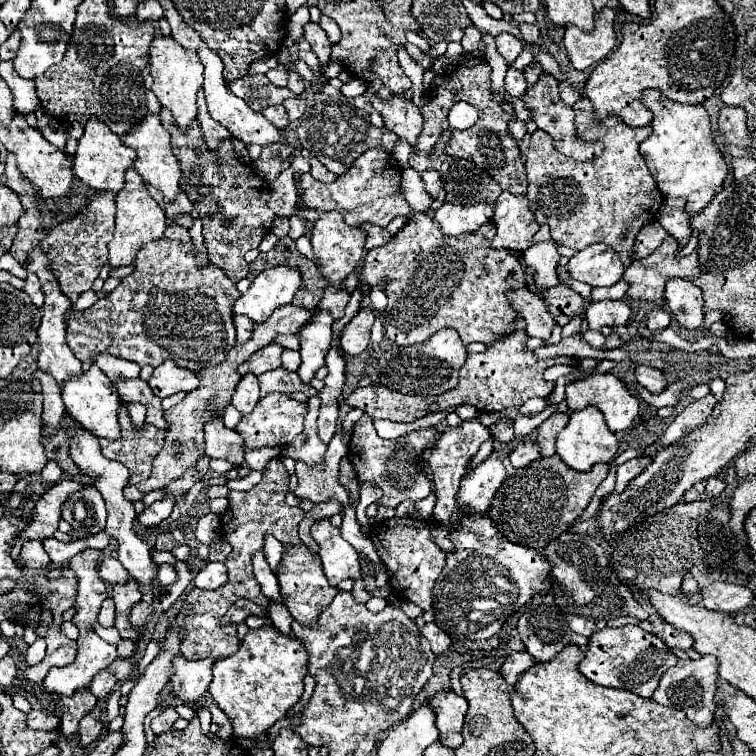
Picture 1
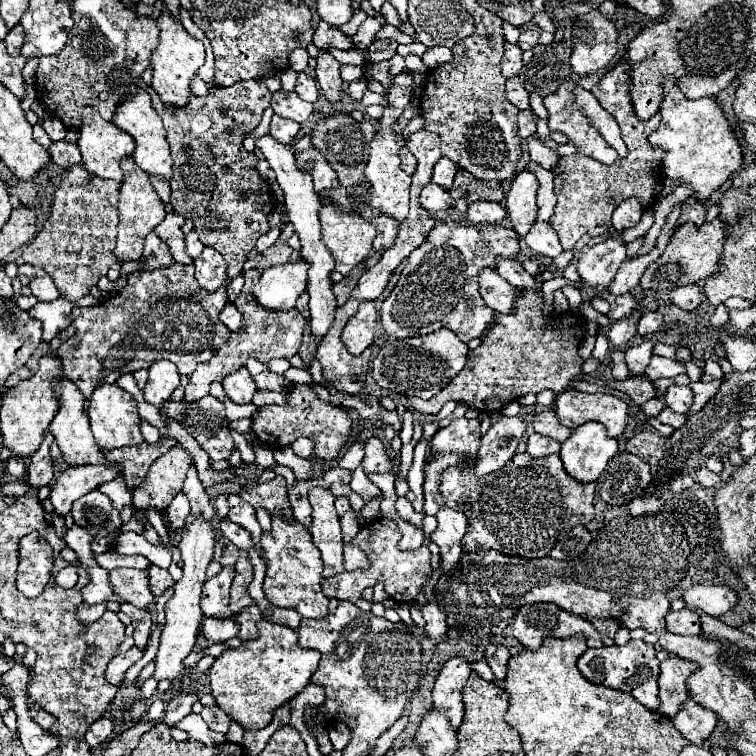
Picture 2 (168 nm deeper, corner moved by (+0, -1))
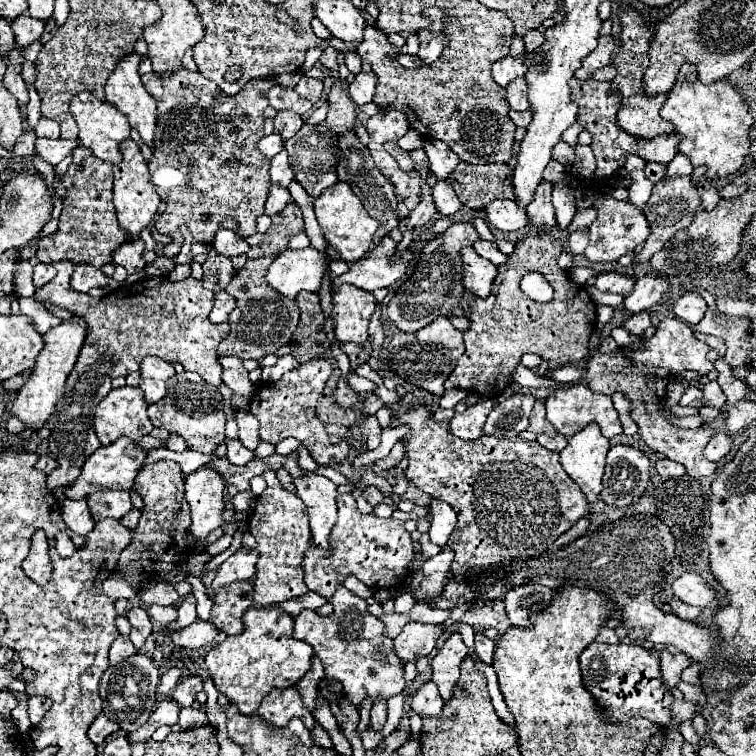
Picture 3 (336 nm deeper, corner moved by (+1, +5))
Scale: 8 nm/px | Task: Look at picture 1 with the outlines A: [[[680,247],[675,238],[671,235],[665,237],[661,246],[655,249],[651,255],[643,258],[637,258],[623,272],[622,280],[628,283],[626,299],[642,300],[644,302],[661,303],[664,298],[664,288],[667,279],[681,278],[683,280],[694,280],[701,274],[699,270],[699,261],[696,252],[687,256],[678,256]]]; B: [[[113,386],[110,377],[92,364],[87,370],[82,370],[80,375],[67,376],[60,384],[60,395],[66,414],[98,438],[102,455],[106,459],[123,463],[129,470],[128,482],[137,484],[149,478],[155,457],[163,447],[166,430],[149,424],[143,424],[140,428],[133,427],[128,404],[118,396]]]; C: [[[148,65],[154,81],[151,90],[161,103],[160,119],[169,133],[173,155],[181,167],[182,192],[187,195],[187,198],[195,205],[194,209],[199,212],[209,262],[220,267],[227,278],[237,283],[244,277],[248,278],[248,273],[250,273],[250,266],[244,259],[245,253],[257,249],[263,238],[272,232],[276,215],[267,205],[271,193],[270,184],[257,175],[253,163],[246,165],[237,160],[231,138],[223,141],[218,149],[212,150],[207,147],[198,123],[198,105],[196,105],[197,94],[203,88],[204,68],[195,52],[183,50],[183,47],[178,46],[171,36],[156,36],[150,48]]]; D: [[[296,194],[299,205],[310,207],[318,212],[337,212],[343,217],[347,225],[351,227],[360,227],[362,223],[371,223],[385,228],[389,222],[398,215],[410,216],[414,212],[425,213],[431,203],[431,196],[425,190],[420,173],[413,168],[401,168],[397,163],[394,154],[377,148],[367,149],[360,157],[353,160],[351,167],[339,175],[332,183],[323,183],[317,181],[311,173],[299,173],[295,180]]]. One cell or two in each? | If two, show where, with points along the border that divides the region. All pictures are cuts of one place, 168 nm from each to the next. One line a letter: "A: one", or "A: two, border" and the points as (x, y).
A: one
B: two, border (123, 400), (117, 406), (119, 436), (113, 439), (98, 438)
C: two, border (162, 108), (168, 110), (174, 123), (183, 131), (189, 128), (189, 125), (196, 117)
D: two, border (402, 168), (399, 174), (397, 193), (413, 212)

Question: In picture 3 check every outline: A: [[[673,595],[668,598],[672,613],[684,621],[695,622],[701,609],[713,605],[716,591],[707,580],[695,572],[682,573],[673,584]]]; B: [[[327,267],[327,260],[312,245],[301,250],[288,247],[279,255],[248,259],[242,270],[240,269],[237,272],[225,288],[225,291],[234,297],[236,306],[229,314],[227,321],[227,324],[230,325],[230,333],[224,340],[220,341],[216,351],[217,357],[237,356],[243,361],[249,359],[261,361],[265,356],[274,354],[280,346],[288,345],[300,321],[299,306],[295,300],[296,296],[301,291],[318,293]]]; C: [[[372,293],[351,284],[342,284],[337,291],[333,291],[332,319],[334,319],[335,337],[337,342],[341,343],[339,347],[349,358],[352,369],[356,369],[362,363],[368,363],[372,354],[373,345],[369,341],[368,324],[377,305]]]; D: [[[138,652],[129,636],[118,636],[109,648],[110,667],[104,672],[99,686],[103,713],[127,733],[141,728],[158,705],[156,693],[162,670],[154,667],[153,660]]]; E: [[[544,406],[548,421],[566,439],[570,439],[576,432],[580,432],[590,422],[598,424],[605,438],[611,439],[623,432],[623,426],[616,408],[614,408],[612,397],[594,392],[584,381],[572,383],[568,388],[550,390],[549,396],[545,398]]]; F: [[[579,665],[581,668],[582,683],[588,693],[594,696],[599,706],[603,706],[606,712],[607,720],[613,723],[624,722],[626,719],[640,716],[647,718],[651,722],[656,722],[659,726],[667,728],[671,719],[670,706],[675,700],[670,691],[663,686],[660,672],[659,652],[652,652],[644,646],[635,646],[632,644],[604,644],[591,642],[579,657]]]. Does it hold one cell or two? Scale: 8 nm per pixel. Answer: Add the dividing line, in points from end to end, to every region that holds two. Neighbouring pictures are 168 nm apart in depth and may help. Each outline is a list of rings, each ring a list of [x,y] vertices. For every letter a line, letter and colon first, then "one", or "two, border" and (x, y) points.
A: two, border (672, 596), (686, 603), (700, 609)
B: two, border (277, 255), (267, 267), (264, 279), (271, 288), (294, 299)
C: two, border (368, 341), (366, 340), (361, 344), (352, 342), (341, 343)
D: two, border (137, 653), (123, 660), (110, 665)
E: one
F: one

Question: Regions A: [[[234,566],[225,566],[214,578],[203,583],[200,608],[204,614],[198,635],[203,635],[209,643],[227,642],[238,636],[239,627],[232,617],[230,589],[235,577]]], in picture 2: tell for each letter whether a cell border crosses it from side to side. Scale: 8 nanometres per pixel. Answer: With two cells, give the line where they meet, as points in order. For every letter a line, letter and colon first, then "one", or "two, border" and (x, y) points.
A: two, border (204, 617), (218, 618), (231, 619)

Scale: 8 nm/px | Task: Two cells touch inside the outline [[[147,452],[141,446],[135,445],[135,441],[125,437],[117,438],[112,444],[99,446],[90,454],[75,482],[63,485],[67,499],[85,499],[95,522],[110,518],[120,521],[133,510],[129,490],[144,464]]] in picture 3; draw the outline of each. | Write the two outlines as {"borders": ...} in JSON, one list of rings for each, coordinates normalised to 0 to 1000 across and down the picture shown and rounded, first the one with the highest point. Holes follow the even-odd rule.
{"borders":[[[[165,578],[155,579],[148,587],[131,590],[123,601],[119,601],[99,638],[83,642],[89,660],[112,660],[114,656],[131,648],[171,649],[190,614],[194,598],[187,590],[179,589],[179,583]]],[[[131,648],[112,657],[119,681],[126,690],[151,685],[159,689],[176,675],[172,651],[164,648]]]]}

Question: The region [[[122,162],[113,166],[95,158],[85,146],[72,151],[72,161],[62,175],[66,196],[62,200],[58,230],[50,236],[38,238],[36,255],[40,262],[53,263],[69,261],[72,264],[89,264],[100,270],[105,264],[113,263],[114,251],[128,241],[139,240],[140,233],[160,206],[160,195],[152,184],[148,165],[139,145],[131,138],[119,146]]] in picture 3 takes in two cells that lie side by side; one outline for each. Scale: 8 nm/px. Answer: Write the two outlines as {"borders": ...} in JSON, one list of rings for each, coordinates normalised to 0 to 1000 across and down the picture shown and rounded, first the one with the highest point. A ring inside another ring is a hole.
{"borders":[[[[173,183],[165,184],[157,193],[161,214],[149,220],[149,269],[153,276],[155,291],[169,310],[171,316],[184,317],[185,308],[198,298],[198,292],[212,272],[212,258],[201,243],[196,218],[184,192]]],[[[112,193],[95,200],[95,213],[82,231],[87,259],[82,265],[77,304],[66,312],[50,315],[48,337],[53,347],[70,348],[91,345],[95,349],[118,349],[132,357],[139,349],[149,348],[151,332],[169,319],[171,312],[159,300],[149,269],[149,221],[146,216],[126,209]]]]}

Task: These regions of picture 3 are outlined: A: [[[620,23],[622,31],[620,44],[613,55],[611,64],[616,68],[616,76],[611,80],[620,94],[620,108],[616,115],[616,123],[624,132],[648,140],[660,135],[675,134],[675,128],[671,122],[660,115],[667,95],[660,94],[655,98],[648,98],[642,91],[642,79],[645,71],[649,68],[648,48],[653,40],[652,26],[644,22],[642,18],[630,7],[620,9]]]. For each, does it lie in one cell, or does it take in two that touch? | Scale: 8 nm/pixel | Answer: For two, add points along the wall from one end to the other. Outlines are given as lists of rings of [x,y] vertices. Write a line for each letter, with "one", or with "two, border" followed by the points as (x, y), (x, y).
A: one

